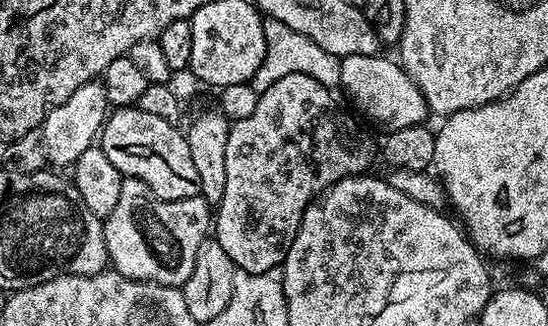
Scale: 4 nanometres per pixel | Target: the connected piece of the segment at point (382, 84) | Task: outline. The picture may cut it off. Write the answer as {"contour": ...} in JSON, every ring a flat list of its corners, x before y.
{"contour":[[383,55,372,56,348,56,339,61,340,81,339,85,344,86,352,101,374,121,384,124,386,128,397,130,398,128,408,128,421,125,429,115,429,108,425,104,425,98,421,90,413,84,403,67,397,61,384,58]]}

